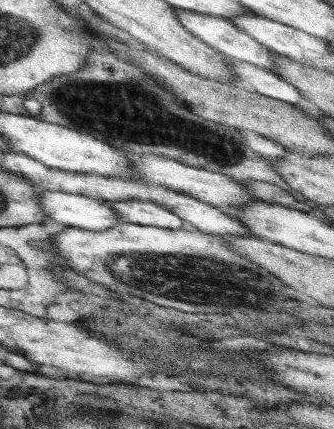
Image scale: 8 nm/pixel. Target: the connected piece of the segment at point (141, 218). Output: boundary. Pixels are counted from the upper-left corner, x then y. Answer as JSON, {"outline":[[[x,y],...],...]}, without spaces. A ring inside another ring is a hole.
{"outline":[[[150,200],[112,201],[110,205],[124,222],[169,229],[178,229],[184,224],[183,218]]]}

